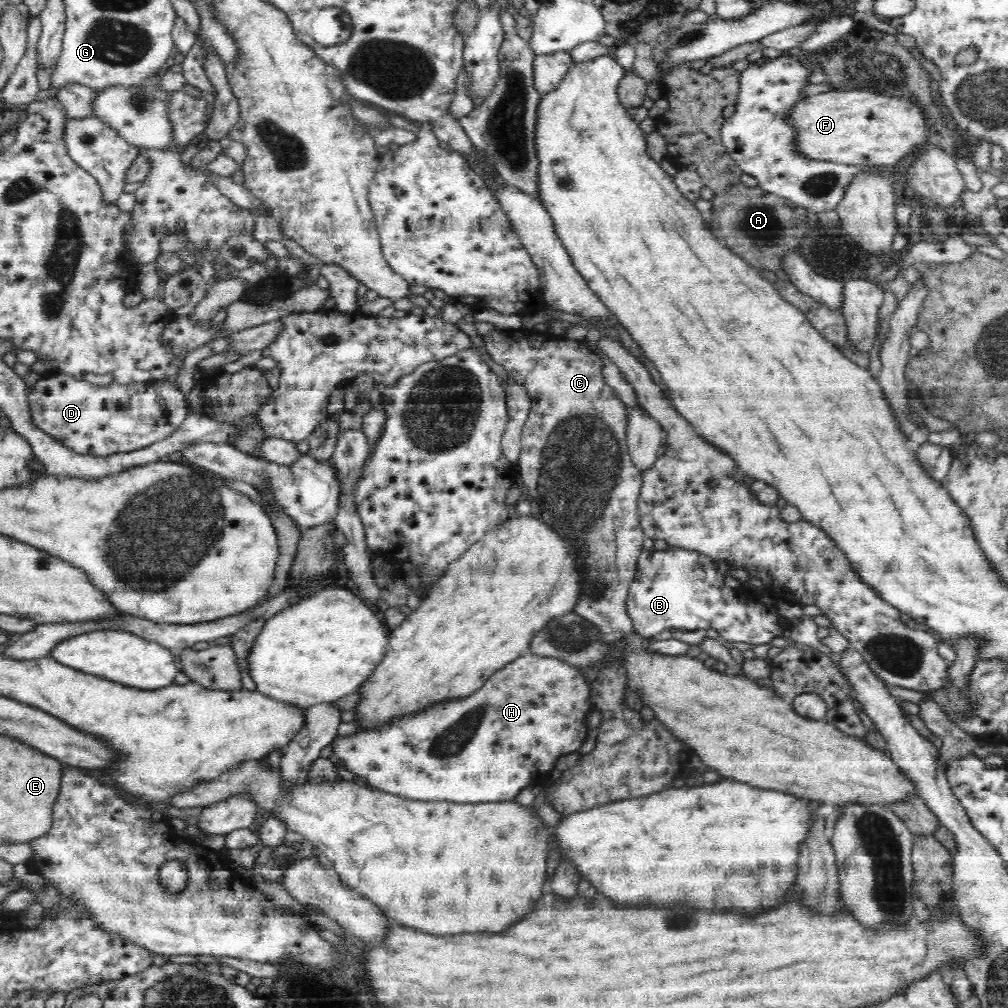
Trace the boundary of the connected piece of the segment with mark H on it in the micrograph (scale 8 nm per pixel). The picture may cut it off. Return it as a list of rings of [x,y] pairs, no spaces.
[[[524,652],[516,660],[505,664],[492,676],[488,677],[479,689],[474,691],[474,694],[464,696],[464,698],[450,699],[434,706],[428,706],[426,710],[414,714],[414,716],[402,716],[402,718],[394,718],[388,724],[384,724],[382,728],[372,728],[368,732],[357,732],[351,736],[344,738],[335,738],[332,742],[334,748],[334,759],[340,760],[346,766],[346,769],[354,773],[357,777],[362,777],[369,786],[374,786],[384,792],[389,792],[392,795],[406,796],[412,800],[452,800],[450,803],[458,802],[498,802],[498,800],[515,800],[528,785],[536,785],[542,783],[545,778],[557,768],[556,764],[560,756],[577,752],[582,746],[582,742],[588,736],[588,726],[586,726],[586,716],[590,708],[594,708],[590,694],[590,684],[586,682],[584,674],[580,670],[576,670],[566,661],[555,657],[542,657],[534,655],[530,652]]]

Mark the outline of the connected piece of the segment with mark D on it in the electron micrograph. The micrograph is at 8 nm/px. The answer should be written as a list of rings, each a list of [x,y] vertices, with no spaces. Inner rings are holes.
[[[57,372],[56,376],[39,379],[32,386],[28,400],[31,422],[36,428],[75,454],[89,456],[112,456],[139,451],[174,434],[190,413],[189,396],[180,392],[172,379],[153,383],[96,385],[70,373]]]

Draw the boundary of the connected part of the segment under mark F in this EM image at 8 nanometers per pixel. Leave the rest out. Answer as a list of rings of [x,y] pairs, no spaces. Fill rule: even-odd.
[[[834,89],[802,98],[790,106],[788,120],[796,128],[796,152],[810,159],[836,161],[842,164],[894,165],[920,150],[926,144],[928,127],[922,108],[904,96],[884,95],[868,89]]]

